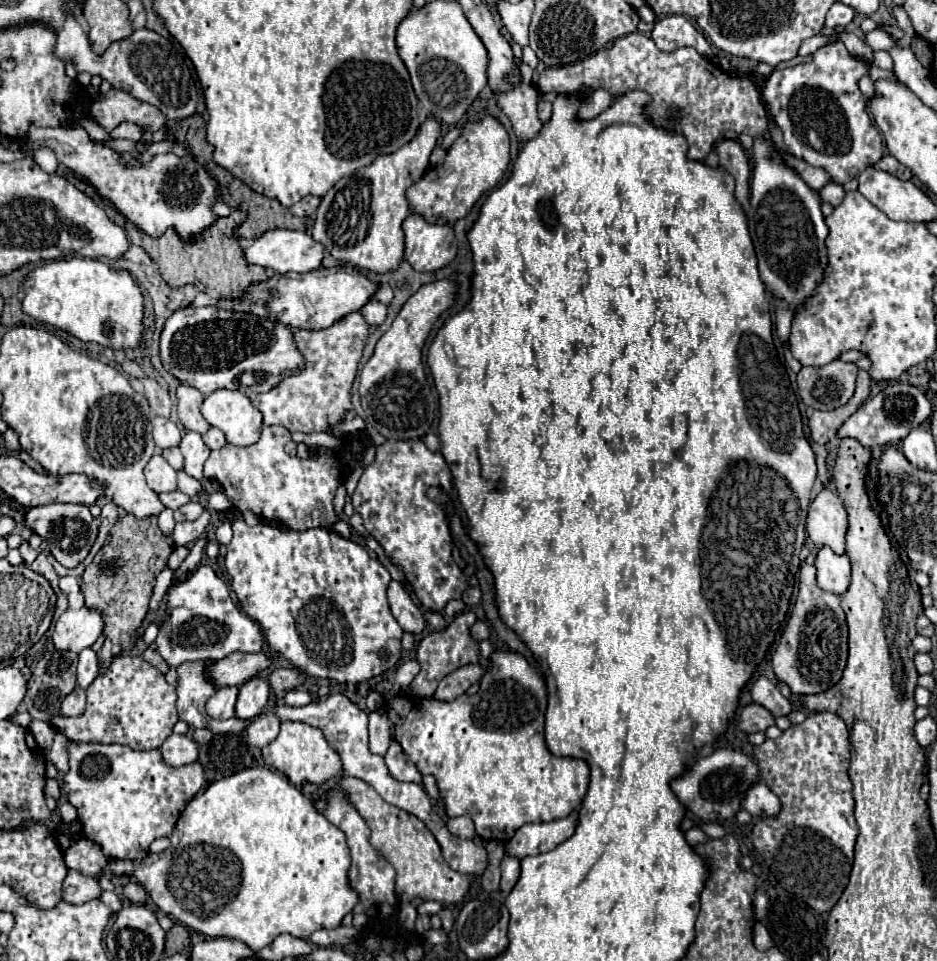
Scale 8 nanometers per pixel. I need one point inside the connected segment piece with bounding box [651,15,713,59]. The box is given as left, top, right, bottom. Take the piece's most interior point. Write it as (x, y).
(672, 32)

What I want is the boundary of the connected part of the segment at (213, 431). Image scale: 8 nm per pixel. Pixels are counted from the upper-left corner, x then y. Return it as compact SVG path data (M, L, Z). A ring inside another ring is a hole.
M211 427L205 435L203 435L203 441L209 449L221 449L227 441L225 441L225 435L217 429L217 427Z

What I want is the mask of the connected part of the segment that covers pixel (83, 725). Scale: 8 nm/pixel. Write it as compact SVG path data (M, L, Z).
M117 655L105 673L99 673L87 687L87 709L79 717L55 717L51 725L65 729L75 743L119 743L131 749L157 749L173 731L179 720L177 693L163 675L141 657Z

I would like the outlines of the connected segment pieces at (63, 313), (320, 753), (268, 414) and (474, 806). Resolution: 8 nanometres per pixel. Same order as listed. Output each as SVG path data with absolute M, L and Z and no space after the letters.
M89 257L49 261L29 271L23 291L23 313L41 323L65 329L81 341L95 341L111 349L135 349L141 343L143 295L133 277L123 269L113 269Z
M285 721L281 723L281 731L277 735L277 739L273 739L267 747L263 747L263 761L265 765L283 771L289 781L297 787L301 787L303 783L313 783L313 785L321 785L325 781L333 781L337 777L341 777L343 769L341 769L341 759L337 755L337 751L325 741L325 735L321 729L311 727L307 723L299 723L299 721Z
M359 311L349 313L347 317L339 319L327 329L321 331L307 331L307 329L297 329L293 333L293 341L299 349L299 353L305 359L305 367L299 373L285 375L277 387L273 387L267 393L259 393L251 397L251 403L255 409L261 411L263 415L263 425L283 425L289 431L303 431L303 433L315 433L315 431L327 431L333 423L343 421L345 413L351 411L351 387L357 375L357 363L363 355L363 347L367 341L369 325L365 323L363 315Z
M495 649L475 695L461 695L451 703L437 701L433 697L417 699L411 695L397 695L385 701L385 709L393 721L393 739L401 743L403 751L421 773L435 777L447 817L471 815L477 835L485 841L495 839L505 843L527 823L563 819L581 805L587 793L589 765L583 759L555 757L545 745L545 681L521 653Z

